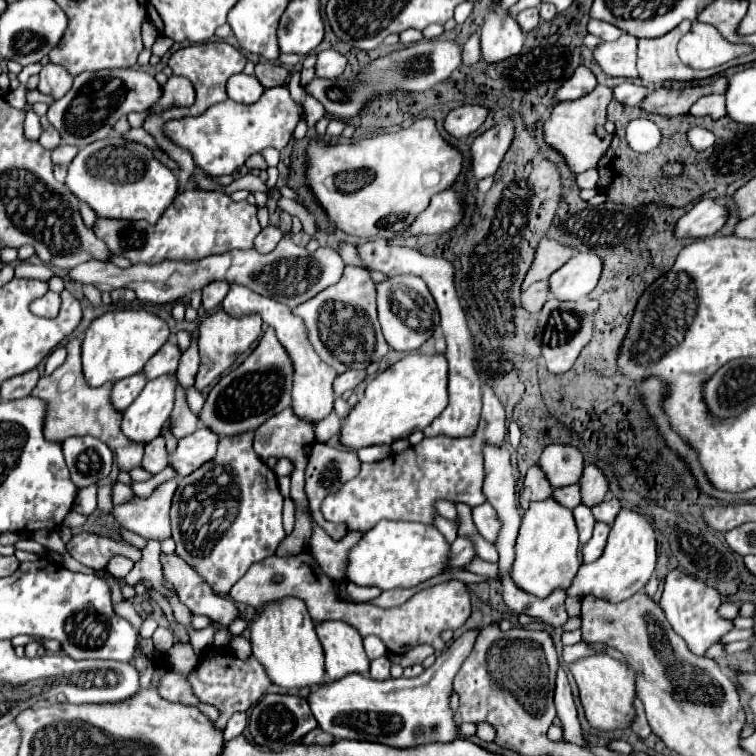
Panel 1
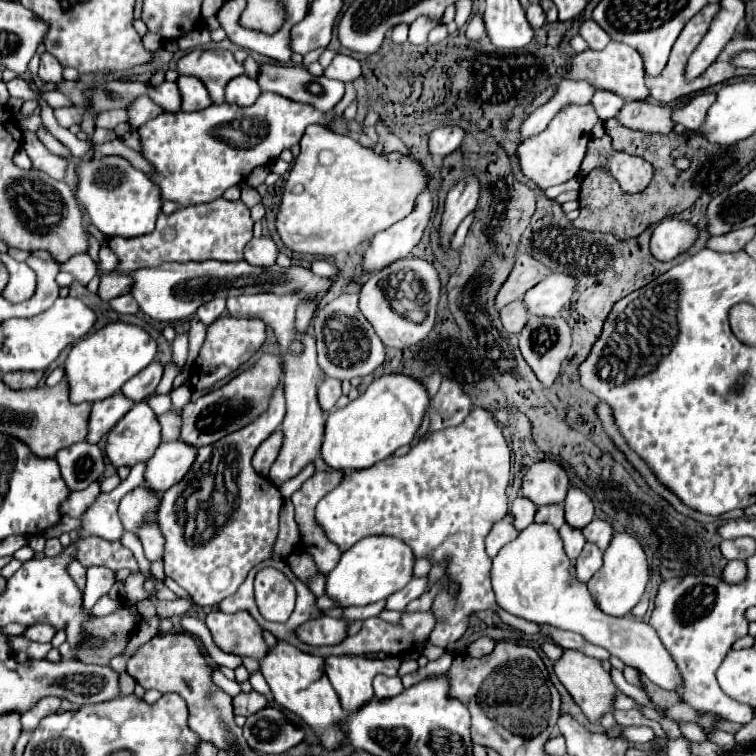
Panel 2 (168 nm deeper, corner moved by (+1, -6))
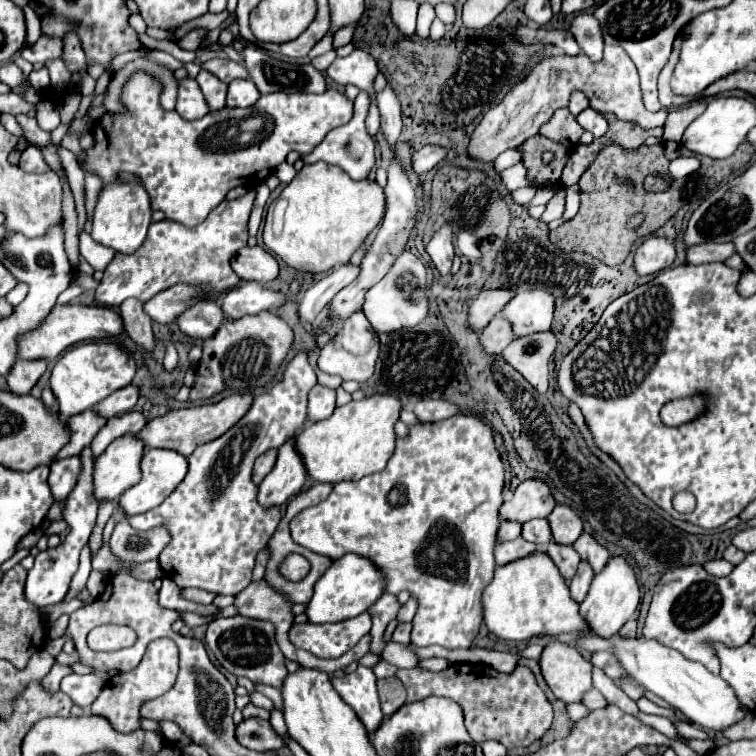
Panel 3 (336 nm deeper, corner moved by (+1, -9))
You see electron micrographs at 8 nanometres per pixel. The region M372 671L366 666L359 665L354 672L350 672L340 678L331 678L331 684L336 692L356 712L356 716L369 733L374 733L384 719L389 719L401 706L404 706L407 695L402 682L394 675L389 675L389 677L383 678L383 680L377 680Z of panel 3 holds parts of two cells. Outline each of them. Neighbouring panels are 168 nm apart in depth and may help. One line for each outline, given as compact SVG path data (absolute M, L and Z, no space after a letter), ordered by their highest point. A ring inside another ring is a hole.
M359 665L354 672L340 678L331 678L336 692L356 712L356 716L369 733L374 733L384 721L377 693L377 679L372 671Z
M389 675L383 680L377 680L377 693L384 719L389 719L406 703L406 690L398 678Z

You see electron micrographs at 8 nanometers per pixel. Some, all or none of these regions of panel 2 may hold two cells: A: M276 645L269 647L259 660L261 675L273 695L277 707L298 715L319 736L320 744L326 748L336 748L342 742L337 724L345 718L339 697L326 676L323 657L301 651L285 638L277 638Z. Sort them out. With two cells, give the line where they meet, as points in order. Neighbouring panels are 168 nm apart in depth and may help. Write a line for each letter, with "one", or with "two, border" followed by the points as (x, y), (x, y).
A: one

